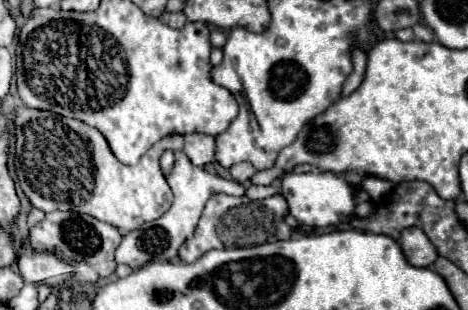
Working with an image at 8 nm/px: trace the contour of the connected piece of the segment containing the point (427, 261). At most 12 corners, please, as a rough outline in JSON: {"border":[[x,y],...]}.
{"border":[[405,228],[399,240],[409,264],[429,268],[435,246],[421,228]]}

